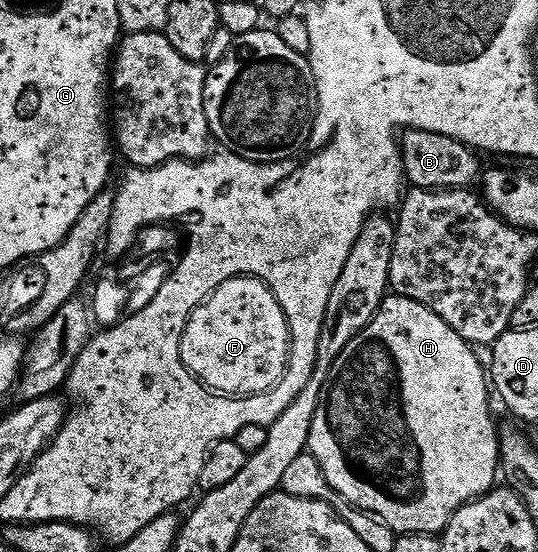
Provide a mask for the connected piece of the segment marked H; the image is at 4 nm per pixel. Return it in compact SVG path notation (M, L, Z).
M395 293L389 294L382 301L380 312L370 321L370 325L334 361L328 383L324 387L324 394L320 396L320 404L314 413L314 425L310 429L307 450L322 465L322 473L326 473L326 481L346 497L346 501L353 503L358 509L369 511L377 519L388 523L400 535L434 535L439 536L448 528L454 513L467 503L473 503L497 486L500 470L500 432L498 423L492 420L492 407L488 404L490 395L490 379L486 374L486 367L480 364L473 348L438 313L426 309L413 299L407 299Z

